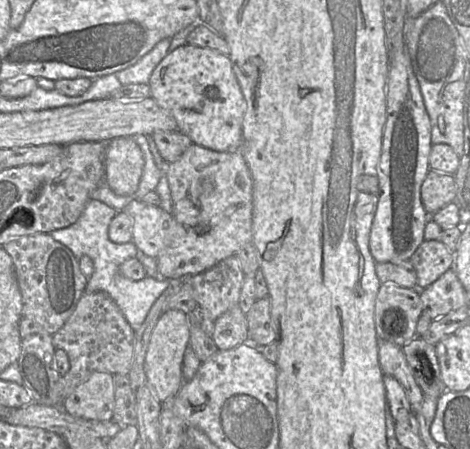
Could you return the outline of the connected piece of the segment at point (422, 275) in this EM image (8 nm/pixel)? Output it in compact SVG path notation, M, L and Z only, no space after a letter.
M424 240L410 258L417 275L417 288L424 289L453 268L454 253L440 240Z

